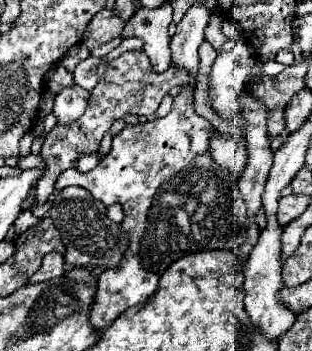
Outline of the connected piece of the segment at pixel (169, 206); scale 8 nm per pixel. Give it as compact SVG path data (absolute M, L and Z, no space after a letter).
M195 83L181 85L181 93L173 97L173 109L165 117L141 125L125 125L123 131L113 137L111 151L93 171L79 173L77 169L67 169L57 177L57 189L79 185L89 193L97 193L97 201L103 205L119 203L125 211L121 227L129 235L129 249L125 261L117 269L109 269L99 275L97 293L89 309L89 323L95 331L109 327L125 309L147 301L149 295L157 289L161 269L165 271L179 257L201 251L201 245L203 249L231 249L237 253L239 245L245 241L245 229L249 225L245 213L247 207L241 199L237 179L231 177L225 169L217 167L211 159L211 123L195 113L193 95Z

